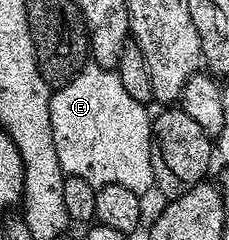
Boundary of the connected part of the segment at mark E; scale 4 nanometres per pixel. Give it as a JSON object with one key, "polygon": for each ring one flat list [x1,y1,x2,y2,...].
{"polygon":[[85,64,50,96,50,131,65,175,86,179,94,187,121,185,147,194,154,182,150,163,152,117,146,110,146,105,123,87,115,68]]}

